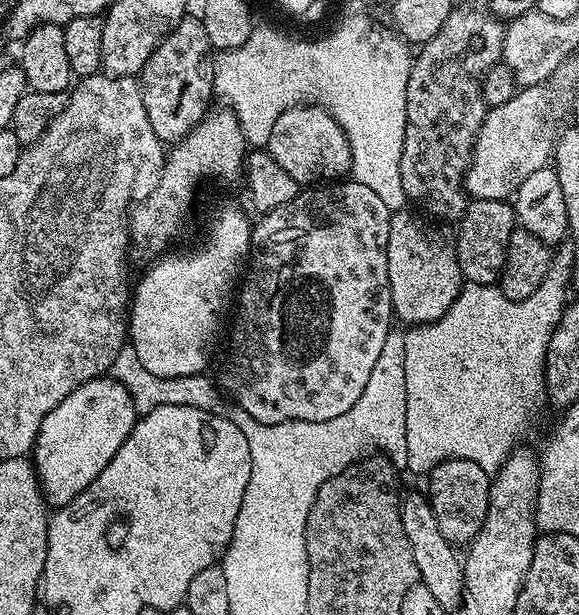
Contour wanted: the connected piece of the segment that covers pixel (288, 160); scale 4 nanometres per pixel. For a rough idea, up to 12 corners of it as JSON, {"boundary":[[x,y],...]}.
{"boundary":[[305,103],[274,123],[266,148],[301,185],[352,166],[345,133]]}

